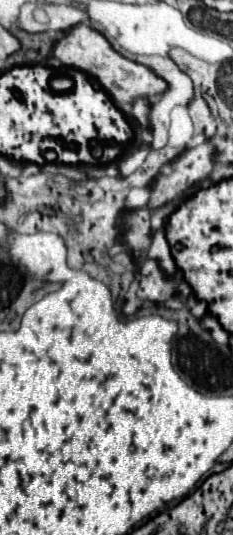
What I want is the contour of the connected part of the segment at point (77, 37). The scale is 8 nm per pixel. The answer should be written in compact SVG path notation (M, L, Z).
M77 24L71 30L67 30L65 36L53 44L51 56L57 58L65 66L79 68L79 70L91 74L93 78L97 78L97 82L107 90L107 94L115 102L121 102L121 104L133 102L137 96L157 96L157 94L165 92L165 88L167 88L165 80L161 80L157 74L153 74L147 66L141 66L137 62L123 58L119 52L115 52L111 48L111 44L105 40L103 34L99 34L97 30L93 30L87 24Z

